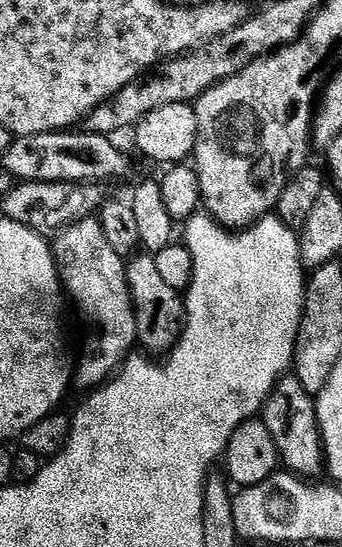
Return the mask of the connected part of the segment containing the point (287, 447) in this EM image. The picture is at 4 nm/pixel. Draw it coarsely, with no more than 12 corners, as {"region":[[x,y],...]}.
{"region":[[294,373],[269,393],[261,418],[282,466],[324,474],[315,399]]}

